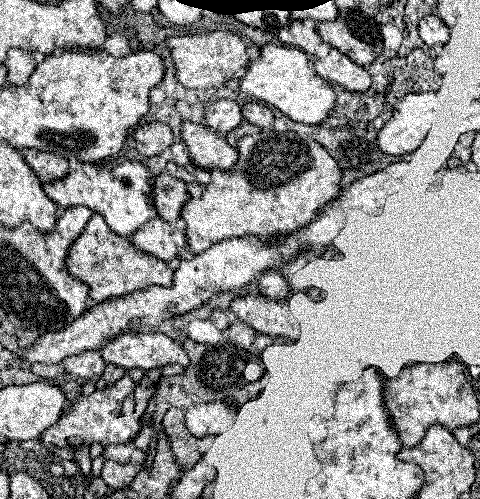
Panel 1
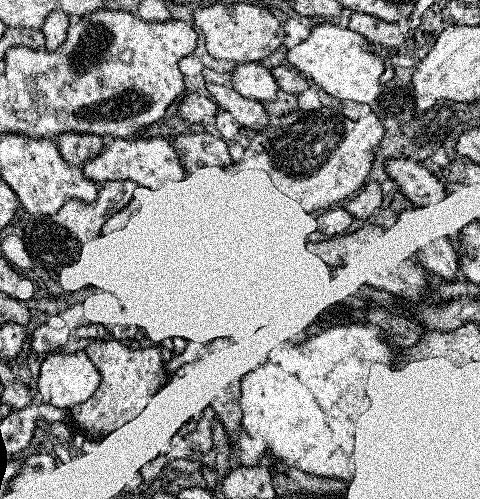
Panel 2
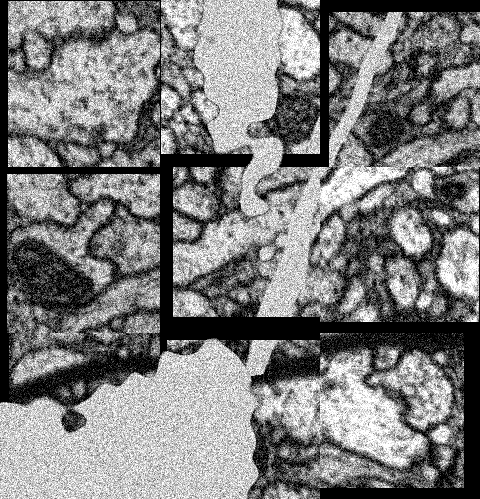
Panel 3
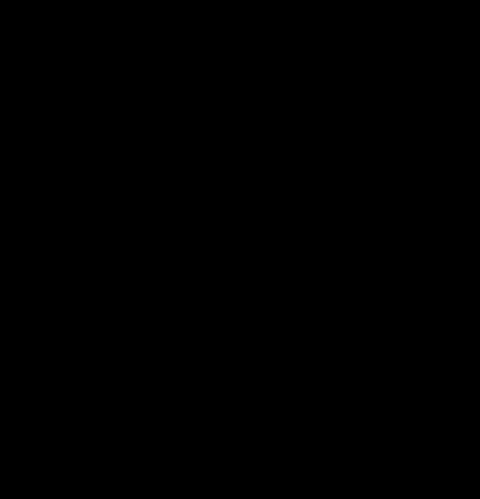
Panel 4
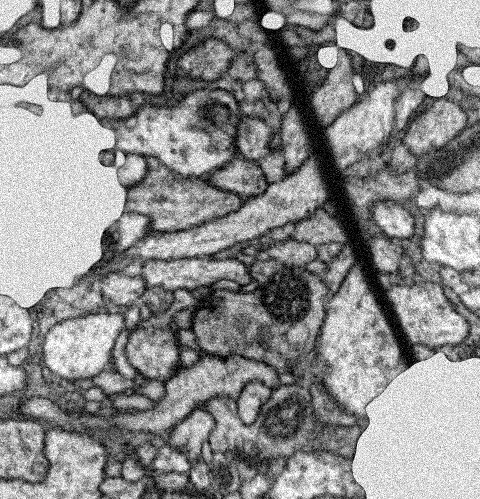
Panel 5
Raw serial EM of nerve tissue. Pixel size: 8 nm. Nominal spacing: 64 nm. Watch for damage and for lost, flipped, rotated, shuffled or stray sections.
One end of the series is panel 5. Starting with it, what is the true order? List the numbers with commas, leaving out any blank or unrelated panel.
5, 3, 1, 2

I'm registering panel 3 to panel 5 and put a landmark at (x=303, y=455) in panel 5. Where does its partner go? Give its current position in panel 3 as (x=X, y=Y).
(x=274, y=484)

